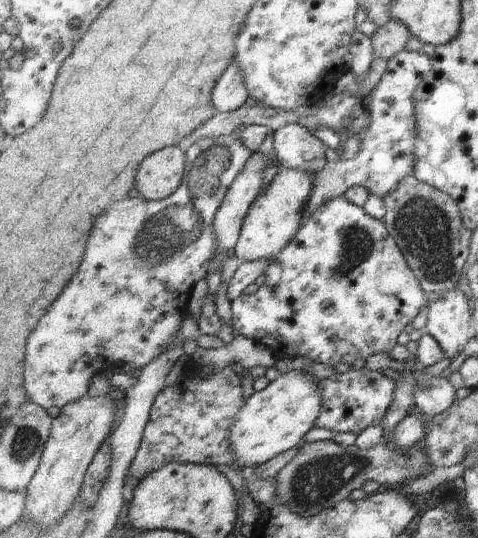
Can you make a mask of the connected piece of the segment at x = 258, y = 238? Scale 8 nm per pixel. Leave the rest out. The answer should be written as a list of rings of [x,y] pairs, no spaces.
[[[279,166],[277,174],[270,185],[250,207],[245,217],[240,241],[234,249],[234,254],[244,262],[254,262],[260,259],[276,257],[297,236],[302,227],[302,219],[312,197],[314,179],[312,173],[300,169],[288,169]]]

